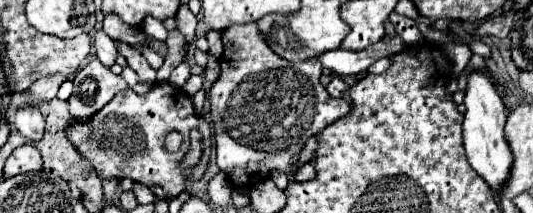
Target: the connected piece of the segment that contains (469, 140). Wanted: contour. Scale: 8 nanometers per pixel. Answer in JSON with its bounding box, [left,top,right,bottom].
[463,69,511,191]

